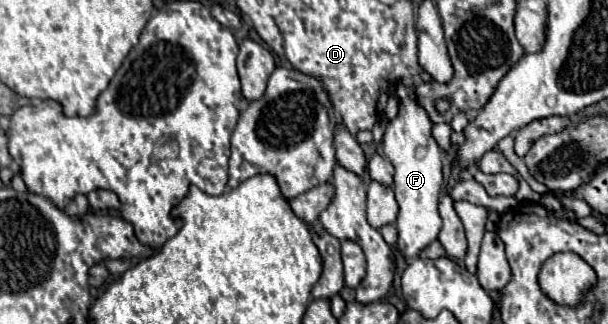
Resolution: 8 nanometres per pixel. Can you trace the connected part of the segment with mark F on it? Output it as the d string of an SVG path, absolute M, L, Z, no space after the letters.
M399 83L395 95L401 99L401 109L399 115L387 123L385 133L383 133L383 151L387 159L395 167L395 199L399 203L399 213L397 213L397 249L405 259L419 257L419 253L437 239L437 233L441 229L441 217L437 213L437 203L439 203L439 193L443 185L443 173L441 173L441 149L433 141L431 135L431 121L417 105L417 97L413 97L413 91L409 85Z

